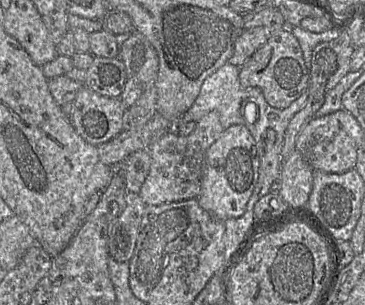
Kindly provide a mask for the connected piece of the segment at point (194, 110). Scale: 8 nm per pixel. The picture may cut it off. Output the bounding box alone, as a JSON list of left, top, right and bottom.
[170,63,309,262]

